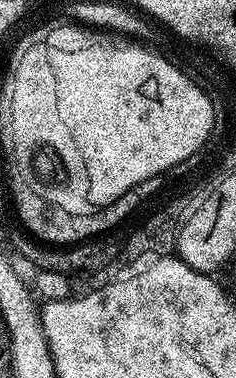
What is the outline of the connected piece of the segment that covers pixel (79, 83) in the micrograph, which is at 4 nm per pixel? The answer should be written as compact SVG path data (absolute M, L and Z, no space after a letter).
M130 43L125 46L99 45L92 46L92 49L79 50L79 52L63 53L49 51L49 60L54 68L54 77L58 78L58 110L61 111L65 129L74 135L75 141L79 141L79 149L83 149L83 157L87 157L87 169L91 169L91 197L95 201L104 201L105 204L113 203L125 191L129 191L137 183L145 183L146 180L161 175L166 169L179 164L181 160L187 159L189 155L197 151L204 142L208 141L212 135L214 127L214 103L212 94L206 89L202 89L188 77L182 68L175 66L173 62L166 61L159 53L154 53L151 49L146 49L146 44Z

